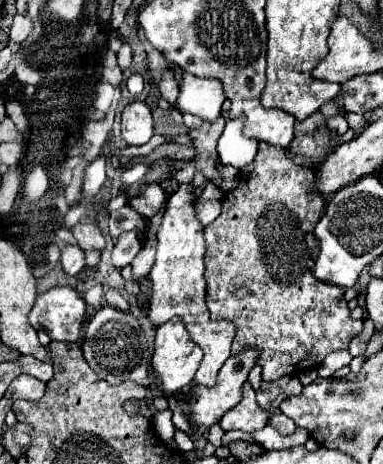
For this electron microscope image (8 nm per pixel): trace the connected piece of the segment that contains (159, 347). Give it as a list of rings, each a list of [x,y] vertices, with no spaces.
[[[172,317],[170,321],[166,321],[164,325],[160,325],[156,329],[156,341],[154,341],[154,357],[152,357],[152,369],[156,373],[156,377],[162,383],[162,389],[166,393],[178,393],[180,389],[184,389],[186,385],[192,383],[194,373],[198,369],[198,363],[202,359],[202,349],[190,341],[188,331],[184,329],[184,323],[180,317]]]

